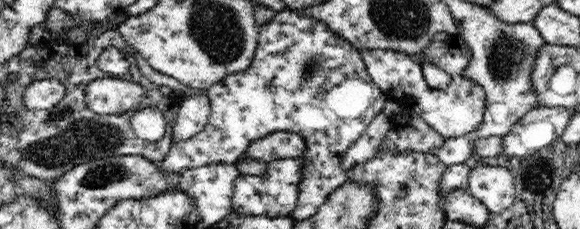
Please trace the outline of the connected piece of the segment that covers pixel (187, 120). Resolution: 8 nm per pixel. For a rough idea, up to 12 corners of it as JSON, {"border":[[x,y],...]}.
{"border":[[206,93],[183,97],[174,143],[202,132],[211,106]]}

